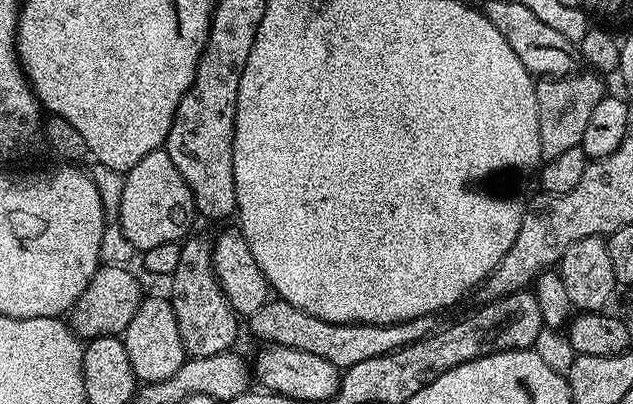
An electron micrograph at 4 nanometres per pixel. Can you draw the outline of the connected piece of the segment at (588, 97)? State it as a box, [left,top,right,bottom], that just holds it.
[536,71,604,161]

